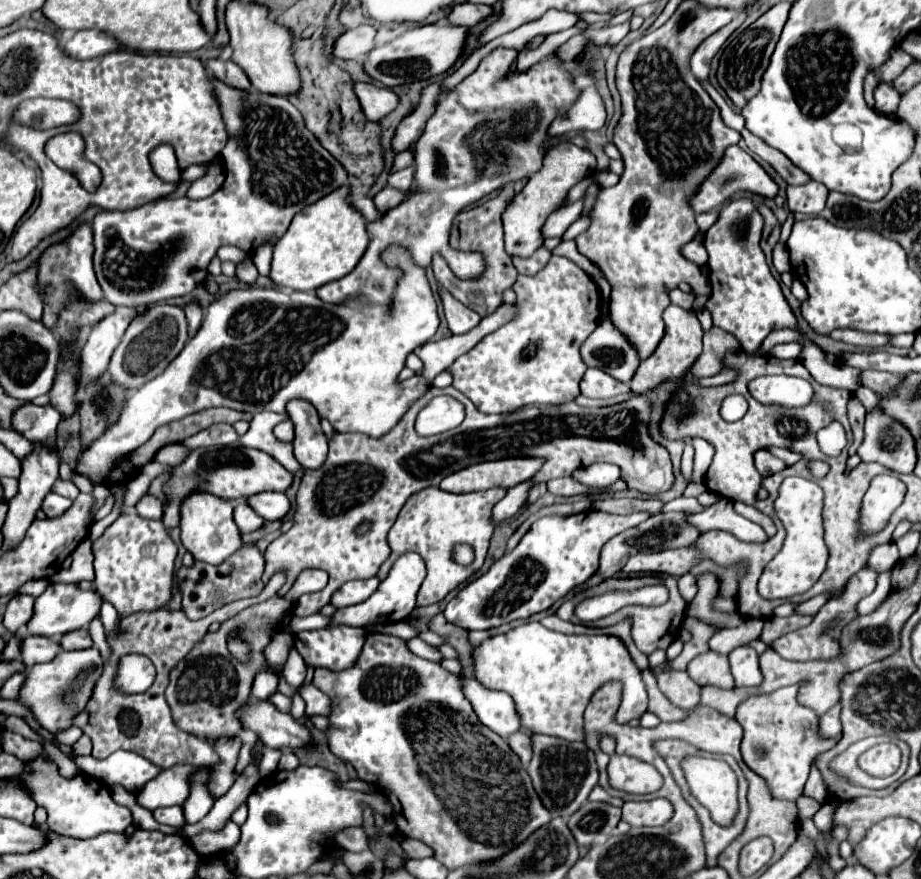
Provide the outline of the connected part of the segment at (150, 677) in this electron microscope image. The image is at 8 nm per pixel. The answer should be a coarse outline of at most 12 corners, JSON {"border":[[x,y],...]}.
{"border":[[144,655],[120,659],[116,687],[144,693],[154,665]]}

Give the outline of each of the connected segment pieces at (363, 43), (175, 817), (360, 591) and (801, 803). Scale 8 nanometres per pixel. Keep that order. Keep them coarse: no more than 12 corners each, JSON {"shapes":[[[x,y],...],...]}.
{"shapes":[[[372,25],[350,29],[336,41],[338,59],[364,61],[374,47]],[[160,807],[152,811],[158,823],[186,825],[182,807]],[[378,577],[348,581],[332,597],[334,607],[366,601],[380,585]],[[798,797],[800,819],[812,817],[820,803],[806,797]]]}

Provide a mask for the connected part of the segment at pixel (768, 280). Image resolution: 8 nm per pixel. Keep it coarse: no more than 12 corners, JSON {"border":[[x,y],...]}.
{"border":[[726,203],[704,233],[714,325],[756,353],[798,329],[770,273],[762,215]]}

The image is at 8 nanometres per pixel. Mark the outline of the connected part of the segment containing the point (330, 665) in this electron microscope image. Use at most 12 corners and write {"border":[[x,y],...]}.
{"border":[[332,625],[296,633],[310,667],[342,671],[356,663],[366,631]]}

